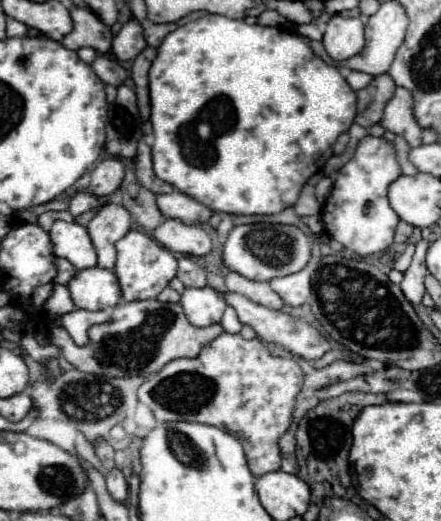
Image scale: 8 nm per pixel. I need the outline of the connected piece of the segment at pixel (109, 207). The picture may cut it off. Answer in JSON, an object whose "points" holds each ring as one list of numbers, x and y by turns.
{"points":[[104,204,98,214,88,222,88,234,98,252,98,266,112,270,116,262,114,244,130,230,132,216,120,204]]}

